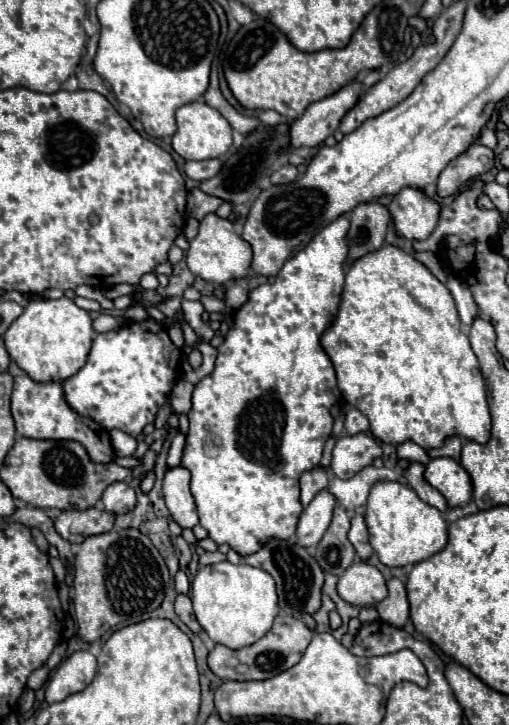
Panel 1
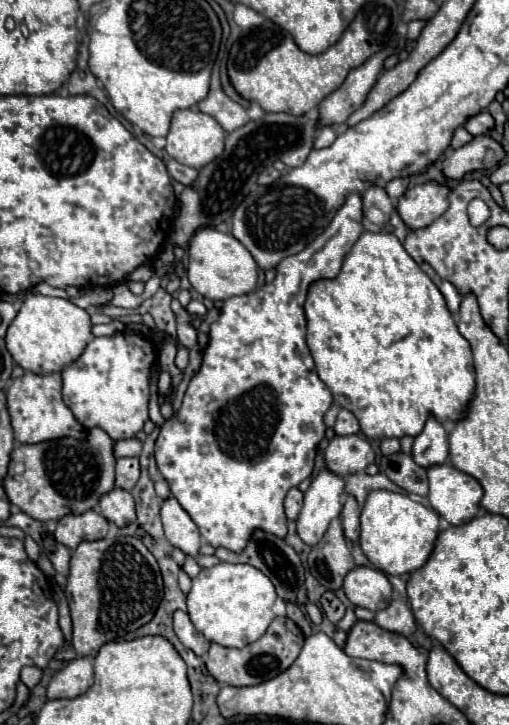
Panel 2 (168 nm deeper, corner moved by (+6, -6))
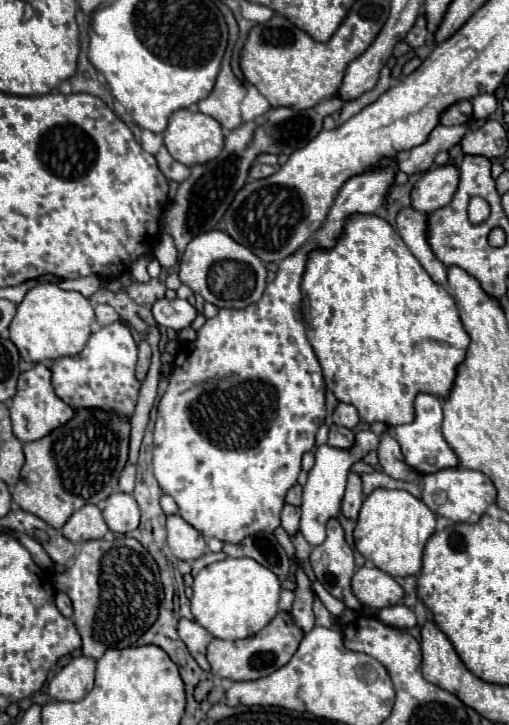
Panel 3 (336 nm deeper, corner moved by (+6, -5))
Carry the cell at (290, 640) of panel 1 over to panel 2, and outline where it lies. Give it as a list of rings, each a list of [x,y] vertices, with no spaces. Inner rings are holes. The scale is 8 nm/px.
[[[276,617],[258,641],[254,641],[242,649],[230,649],[230,647],[212,643],[210,651],[204,657],[204,663],[210,671],[210,675],[220,683],[228,683],[228,685],[236,685],[236,687],[258,685],[262,681],[268,681],[276,675],[280,675],[282,671],[286,671],[298,657],[302,645],[304,645],[304,633],[298,629],[298,625],[288,617]]]

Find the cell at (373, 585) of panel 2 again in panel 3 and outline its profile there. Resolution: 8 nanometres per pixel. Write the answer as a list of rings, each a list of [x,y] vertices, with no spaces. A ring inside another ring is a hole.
[[[364,566],[356,570],[352,576],[352,592],[364,606],[372,610],[394,606],[404,594],[400,584],[376,566]]]

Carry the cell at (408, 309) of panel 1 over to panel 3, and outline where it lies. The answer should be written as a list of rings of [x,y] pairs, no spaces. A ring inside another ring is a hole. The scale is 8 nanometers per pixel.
[[[356,214],[344,226],[344,234],[334,250],[312,252],[302,278],[302,294],[308,306],[304,318],[306,336],[322,366],[326,388],[340,402],[352,404],[362,422],[410,424],[414,420],[414,398],[420,392],[438,398],[450,394],[454,374],[458,374],[458,366],[466,358],[470,336],[462,330],[452,296],[426,274],[400,234],[384,218]]]

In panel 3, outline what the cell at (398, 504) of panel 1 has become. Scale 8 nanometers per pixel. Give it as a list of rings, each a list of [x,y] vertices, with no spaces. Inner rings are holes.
[[[374,490],[362,504],[356,528],[356,550],[376,568],[390,576],[412,576],[422,568],[422,552],[426,540],[434,534],[436,514],[406,490]]]

